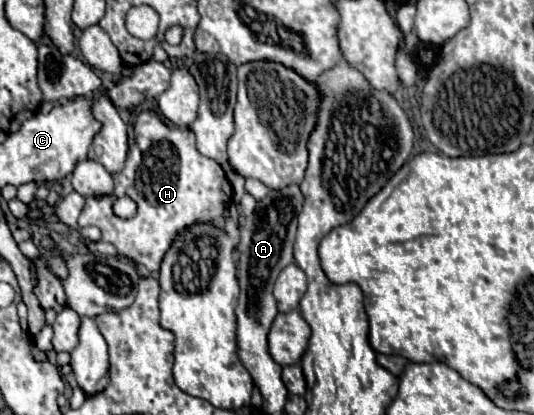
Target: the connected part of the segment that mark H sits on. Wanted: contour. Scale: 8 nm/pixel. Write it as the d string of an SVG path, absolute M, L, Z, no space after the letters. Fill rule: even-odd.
M142 111L136 117L134 143L124 169L112 175L114 191L110 195L86 197L78 225L96 225L102 231L102 241L112 243L120 257L144 265L148 271L158 271L182 229L210 223L224 231L224 211L232 201L232 187L222 167L196 151L194 133L190 129L168 127L154 111ZM120 195L130 195L138 203L138 211L132 219L124 221L112 213L112 203Z

